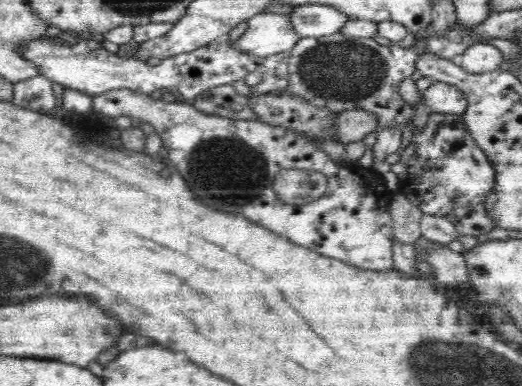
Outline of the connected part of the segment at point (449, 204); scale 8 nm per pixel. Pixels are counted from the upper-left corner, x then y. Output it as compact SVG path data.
M434 114L420 133L413 136L411 144L401 155L401 160L391 168L398 177L397 192L403 194L423 213L447 215L464 236L477 237L490 232L494 226L483 211L482 201L494 185L494 172L486 156L479 150L471 133L465 128L462 115Z

